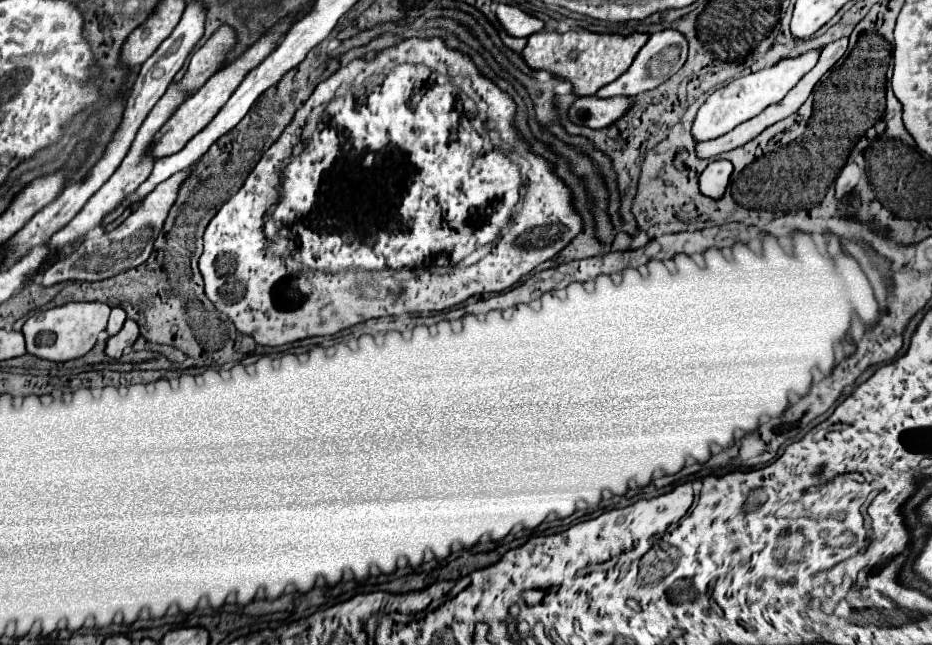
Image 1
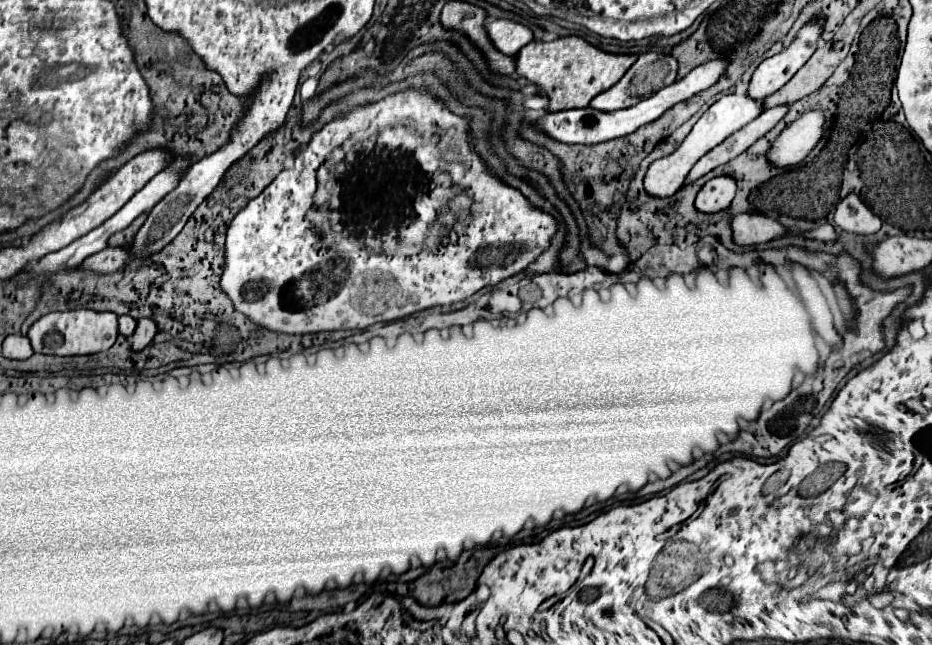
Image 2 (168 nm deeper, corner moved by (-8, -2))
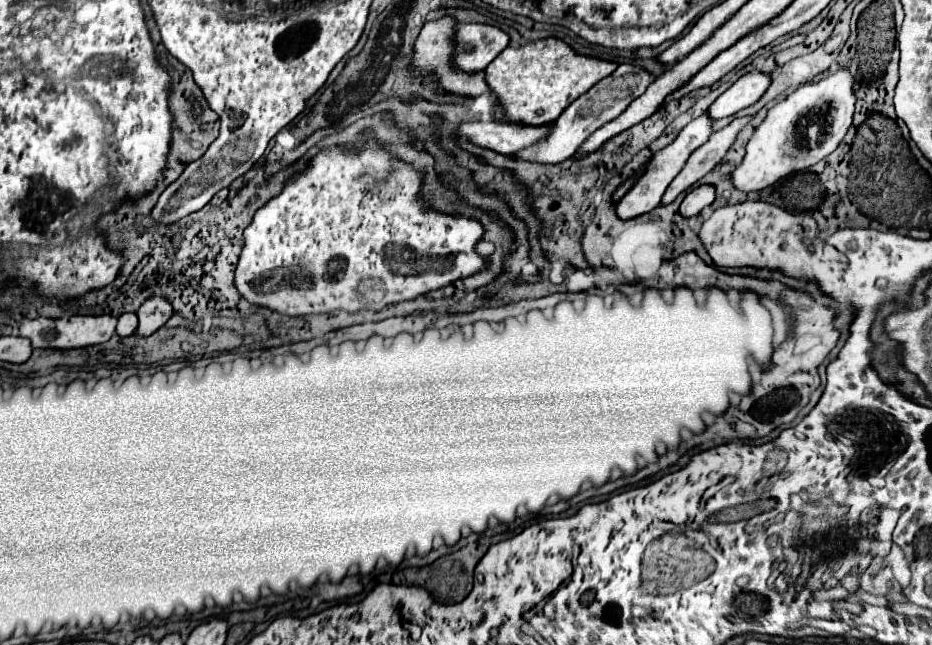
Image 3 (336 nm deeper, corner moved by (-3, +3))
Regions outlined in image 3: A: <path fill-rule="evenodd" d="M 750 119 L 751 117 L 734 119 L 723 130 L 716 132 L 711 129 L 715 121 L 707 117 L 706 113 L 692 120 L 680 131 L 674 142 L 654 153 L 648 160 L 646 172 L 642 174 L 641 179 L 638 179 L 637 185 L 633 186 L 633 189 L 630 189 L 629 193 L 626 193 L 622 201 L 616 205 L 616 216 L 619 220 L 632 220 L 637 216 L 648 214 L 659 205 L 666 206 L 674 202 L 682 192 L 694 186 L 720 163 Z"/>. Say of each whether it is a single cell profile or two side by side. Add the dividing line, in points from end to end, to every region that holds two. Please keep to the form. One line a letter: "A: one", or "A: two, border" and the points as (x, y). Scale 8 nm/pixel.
A: two, border (713, 132), (687, 158), (679, 172), (663, 192), (660, 204)

